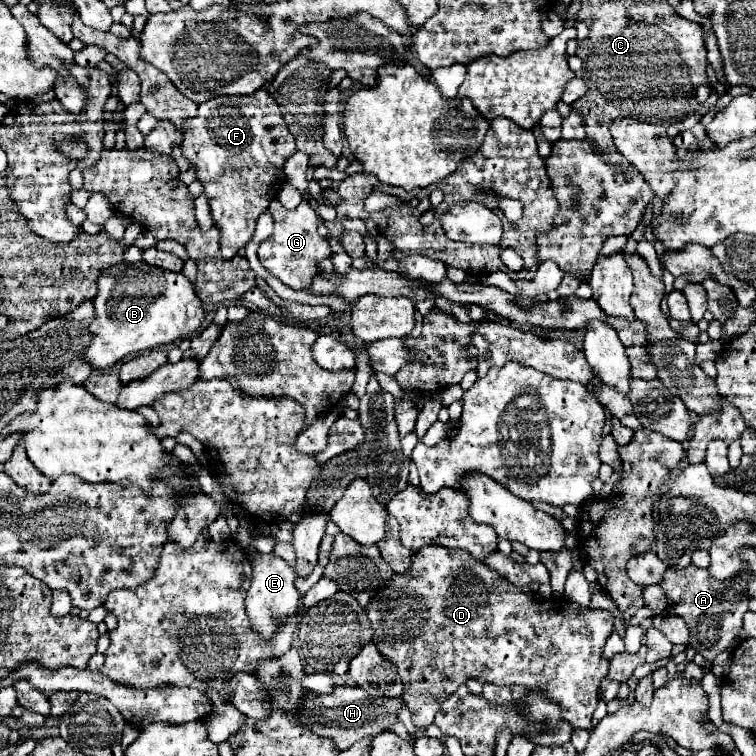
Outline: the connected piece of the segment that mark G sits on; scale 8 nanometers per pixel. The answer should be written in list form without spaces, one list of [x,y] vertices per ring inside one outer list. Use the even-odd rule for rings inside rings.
[[[273,199],[273,203],[269,203],[269,211],[275,221],[275,231],[259,245],[259,261],[291,289],[307,289],[313,277],[319,273],[317,263],[333,257],[331,241],[317,233],[317,227],[323,225],[323,221],[305,199],[295,209],[285,209],[279,199]]]

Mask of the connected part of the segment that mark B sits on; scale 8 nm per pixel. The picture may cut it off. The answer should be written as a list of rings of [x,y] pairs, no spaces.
[[[147,263],[107,273],[99,281],[99,293],[93,303],[97,319],[89,325],[93,339],[85,351],[85,361],[93,367],[111,367],[129,353],[189,337],[201,327],[205,317],[193,283],[183,273],[147,267]]]

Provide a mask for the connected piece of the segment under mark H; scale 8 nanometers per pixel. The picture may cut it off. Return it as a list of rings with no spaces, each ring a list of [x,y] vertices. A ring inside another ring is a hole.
[[[341,685],[335,689],[333,695],[321,695],[321,699],[309,699],[309,709],[313,711],[311,717],[305,717],[303,723],[321,737],[329,737],[335,741],[337,749],[349,749],[353,743],[359,743],[361,739],[373,739],[381,731],[395,725],[399,709],[403,709],[407,703],[401,697],[371,697],[361,687],[349,687]]]

